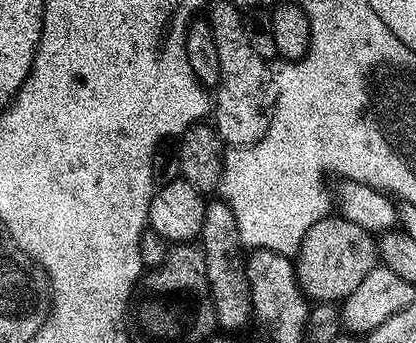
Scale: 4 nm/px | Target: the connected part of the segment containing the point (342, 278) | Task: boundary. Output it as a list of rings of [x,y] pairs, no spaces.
[[[326,217],[311,225],[295,255],[297,284],[310,300],[319,303],[343,301],[359,289],[363,277],[367,277],[367,273],[371,273],[371,269],[379,263],[377,239],[370,232],[350,219],[333,218]]]

